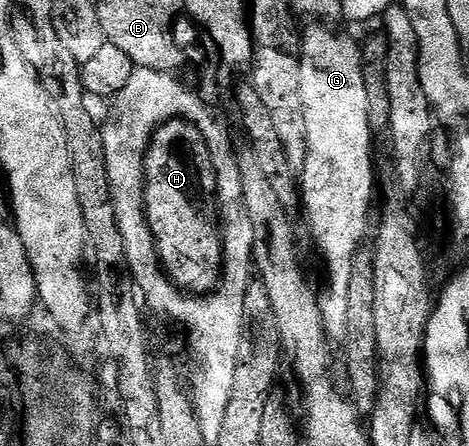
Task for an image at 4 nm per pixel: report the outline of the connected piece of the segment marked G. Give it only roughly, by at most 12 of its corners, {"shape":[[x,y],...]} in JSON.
{"shape":[[300,39],[302,207],[326,262],[327,336],[346,338],[374,199],[363,52]]}

